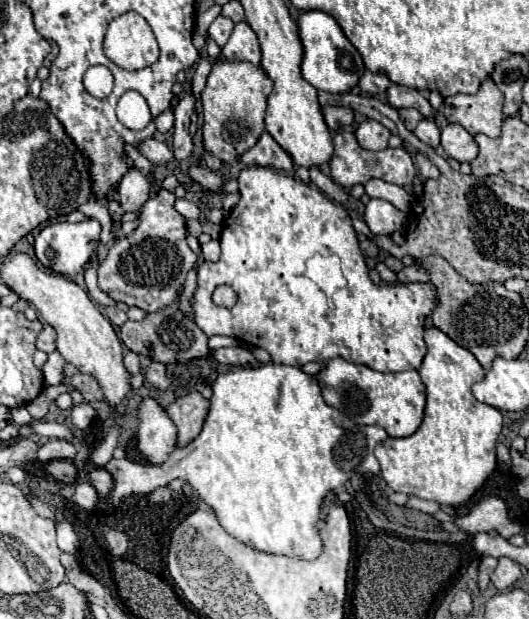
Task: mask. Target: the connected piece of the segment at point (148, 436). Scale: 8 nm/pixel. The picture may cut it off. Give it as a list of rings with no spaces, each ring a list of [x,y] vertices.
[[[145,399],[139,407],[139,431],[137,431],[139,451],[153,465],[161,465],[177,445],[175,439],[177,429],[173,421],[167,417],[165,409],[157,401]]]

